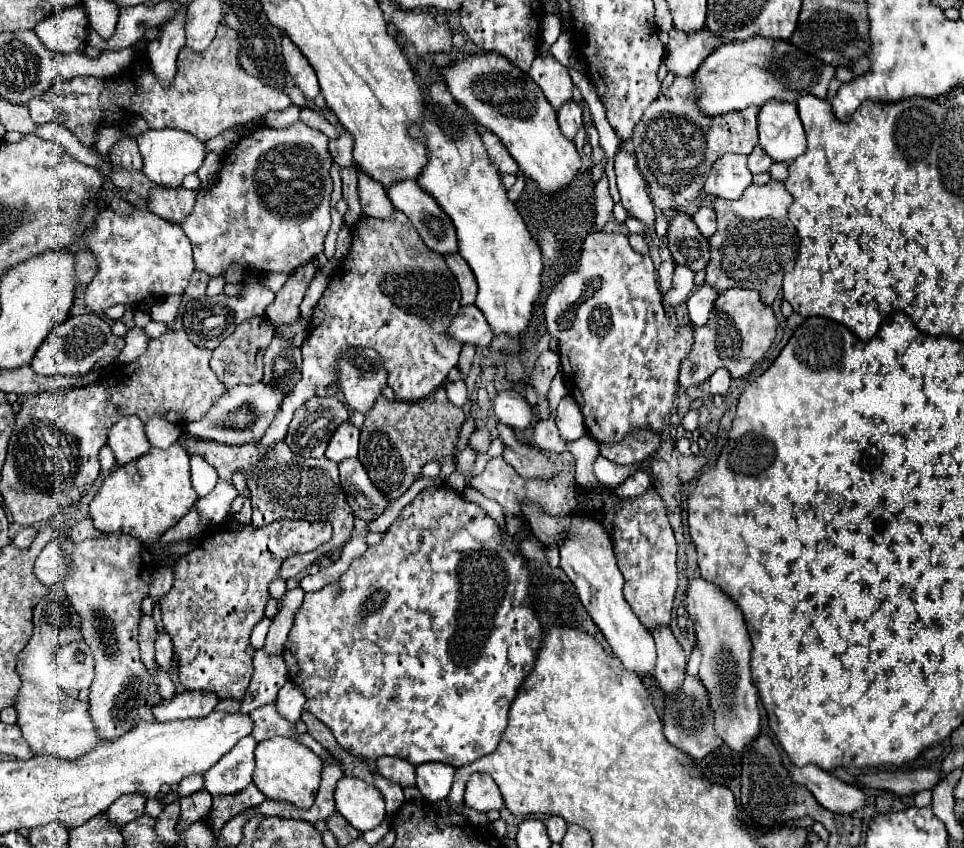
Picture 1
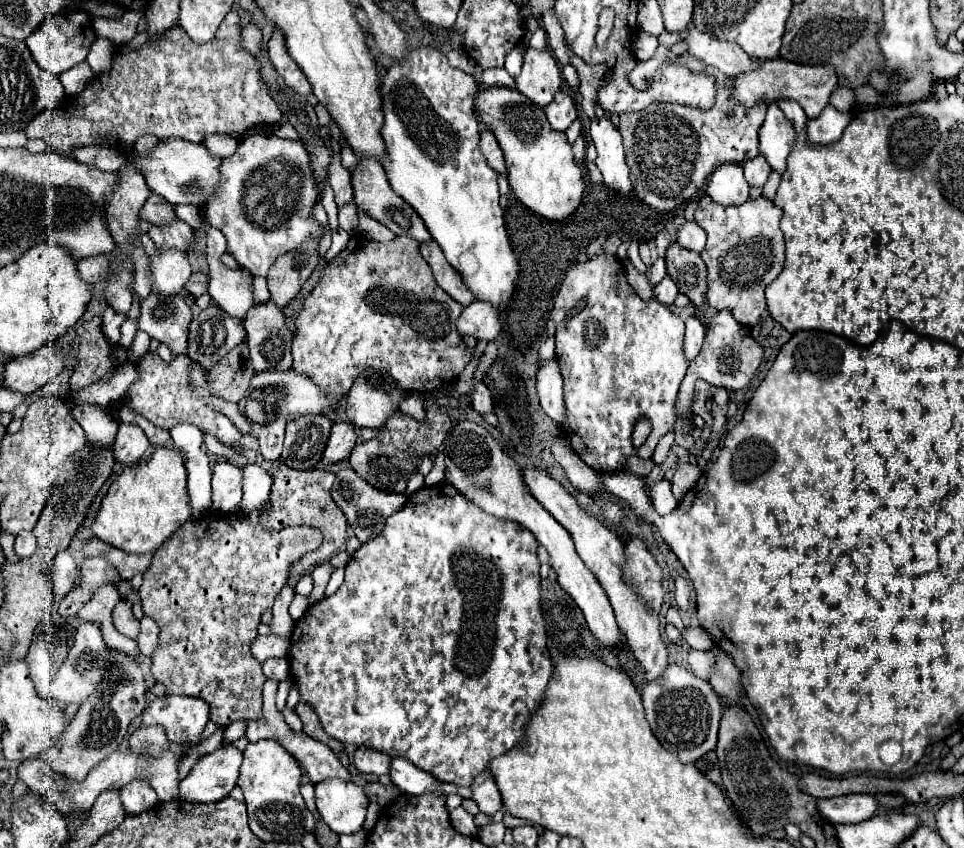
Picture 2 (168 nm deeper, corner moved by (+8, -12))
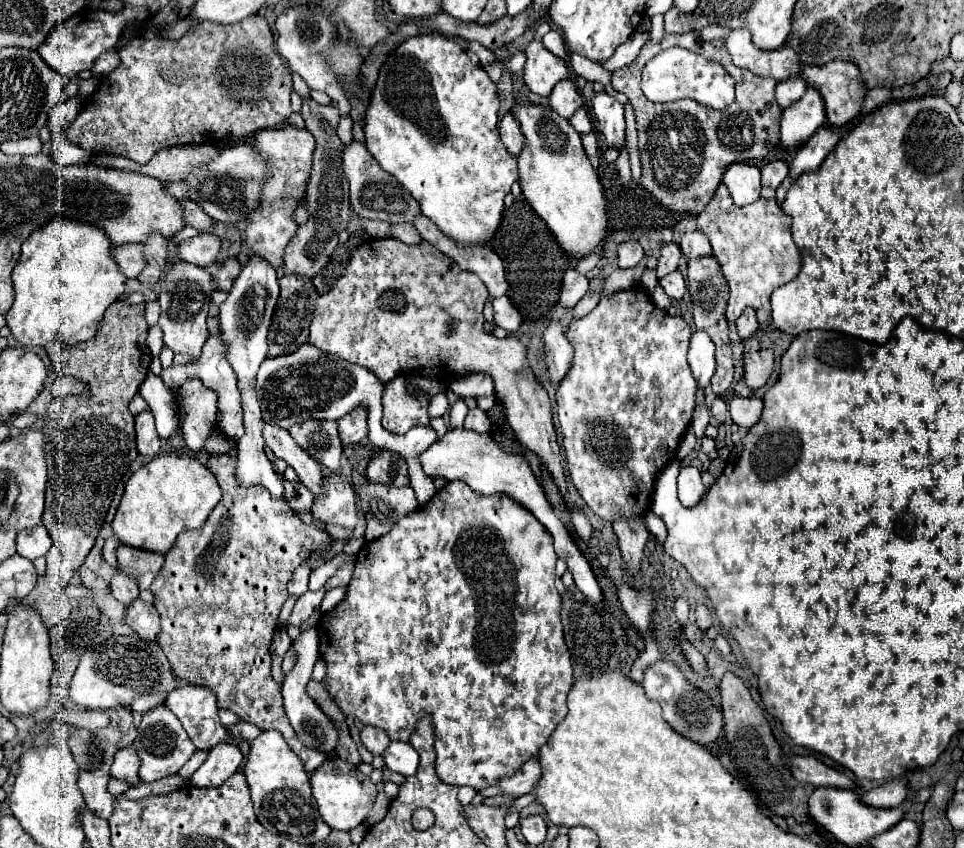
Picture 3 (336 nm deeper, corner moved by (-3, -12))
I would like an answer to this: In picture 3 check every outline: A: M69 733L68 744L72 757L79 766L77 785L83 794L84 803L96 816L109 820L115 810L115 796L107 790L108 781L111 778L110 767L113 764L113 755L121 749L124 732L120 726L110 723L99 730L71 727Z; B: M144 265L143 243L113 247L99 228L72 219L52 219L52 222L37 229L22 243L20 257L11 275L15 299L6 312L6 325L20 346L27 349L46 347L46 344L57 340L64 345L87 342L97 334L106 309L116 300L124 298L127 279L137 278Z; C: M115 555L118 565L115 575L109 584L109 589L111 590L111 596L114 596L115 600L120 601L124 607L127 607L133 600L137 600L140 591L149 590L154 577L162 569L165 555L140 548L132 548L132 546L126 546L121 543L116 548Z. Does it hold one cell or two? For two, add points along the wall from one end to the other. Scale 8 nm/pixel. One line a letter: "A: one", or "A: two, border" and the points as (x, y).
A: one
B: two, border (113, 247), (110, 251), (110, 257), (126, 279)
C: two, border (117, 568), (126, 573), (140, 590)

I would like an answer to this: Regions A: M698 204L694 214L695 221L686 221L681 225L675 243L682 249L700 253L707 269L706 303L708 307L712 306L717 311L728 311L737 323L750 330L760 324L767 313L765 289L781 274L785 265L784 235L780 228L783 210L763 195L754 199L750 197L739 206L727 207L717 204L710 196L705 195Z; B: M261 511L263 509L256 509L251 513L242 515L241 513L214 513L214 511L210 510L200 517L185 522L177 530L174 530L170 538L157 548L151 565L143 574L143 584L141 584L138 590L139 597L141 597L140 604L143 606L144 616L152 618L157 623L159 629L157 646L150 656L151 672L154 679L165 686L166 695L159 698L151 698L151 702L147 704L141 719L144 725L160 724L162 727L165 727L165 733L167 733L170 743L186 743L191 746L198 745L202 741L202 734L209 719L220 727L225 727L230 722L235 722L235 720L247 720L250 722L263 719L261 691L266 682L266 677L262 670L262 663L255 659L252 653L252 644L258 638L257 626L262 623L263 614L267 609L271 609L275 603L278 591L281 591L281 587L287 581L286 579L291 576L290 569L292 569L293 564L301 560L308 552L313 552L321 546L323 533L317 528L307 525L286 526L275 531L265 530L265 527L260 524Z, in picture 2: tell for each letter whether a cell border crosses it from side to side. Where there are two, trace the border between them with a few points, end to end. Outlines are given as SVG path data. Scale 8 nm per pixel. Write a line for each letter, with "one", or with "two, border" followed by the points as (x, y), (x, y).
A: two, border (693, 221), (705, 233), (705, 242), (700, 253)
B: two, border (166, 695), (182, 694), (202, 699), (208, 706), (208, 716), (210, 718)

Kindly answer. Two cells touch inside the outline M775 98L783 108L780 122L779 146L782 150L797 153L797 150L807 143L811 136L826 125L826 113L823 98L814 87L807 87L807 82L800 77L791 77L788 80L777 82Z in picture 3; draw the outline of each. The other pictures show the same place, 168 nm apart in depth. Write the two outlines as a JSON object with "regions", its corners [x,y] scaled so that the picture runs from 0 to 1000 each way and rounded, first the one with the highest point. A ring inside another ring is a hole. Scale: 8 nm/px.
{"regions":[[[[821,91],[817,94],[806,97],[804,116],[812,129],[828,120],[836,110],[837,97],[830,91]]],[[[837,103],[834,114],[811,131],[809,175],[817,180],[827,180],[844,156],[857,145],[854,116],[844,103]]]]}

